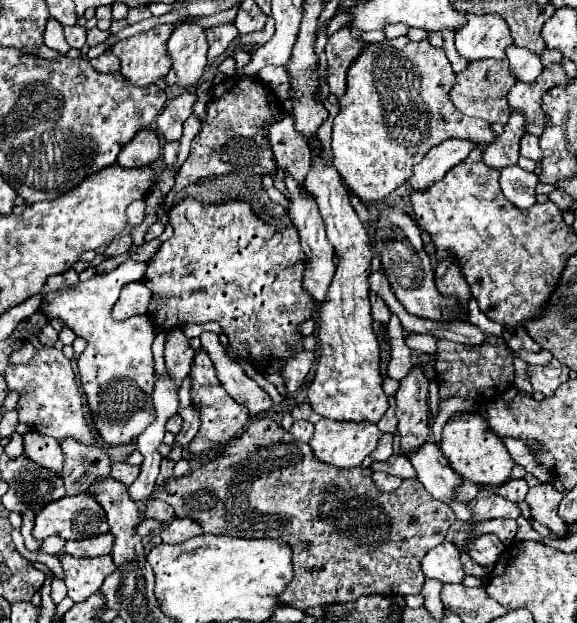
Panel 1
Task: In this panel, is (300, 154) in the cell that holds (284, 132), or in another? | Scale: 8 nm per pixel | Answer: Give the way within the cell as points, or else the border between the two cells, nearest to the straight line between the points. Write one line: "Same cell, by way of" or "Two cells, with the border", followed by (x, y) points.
Same cell, by way of (293, 142)

